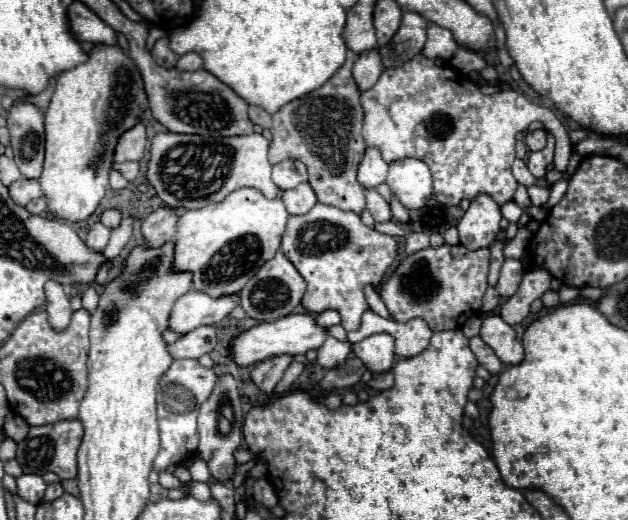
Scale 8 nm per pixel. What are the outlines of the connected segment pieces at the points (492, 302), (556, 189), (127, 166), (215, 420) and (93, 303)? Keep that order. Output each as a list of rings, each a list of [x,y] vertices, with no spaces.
[[[489,286],[483,296],[483,312],[493,312],[497,306],[499,306],[499,294],[493,286]]]
[[[559,180],[557,184],[553,184],[551,194],[549,194],[549,200],[547,200],[547,204],[543,204],[543,208],[545,208],[545,210],[551,210],[551,208],[563,198],[565,190],[567,190],[567,180]]]
[[[123,162],[123,164],[113,164],[113,170],[121,172],[129,182],[133,182],[139,174],[139,164],[137,162]]]
[[[231,374],[219,376],[211,396],[201,404],[199,408],[199,448],[197,456],[203,458],[209,464],[209,470],[213,478],[219,482],[225,482],[233,478],[235,474],[235,458],[233,452],[239,448],[241,442],[241,426],[243,426],[243,406],[241,406],[241,396],[237,390],[237,380]]]
[[[95,284],[87,286],[85,292],[83,292],[83,308],[85,308],[89,314],[95,312],[95,308],[97,308],[97,300],[99,300],[99,292],[97,292]]]

